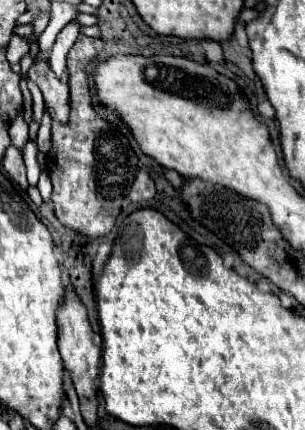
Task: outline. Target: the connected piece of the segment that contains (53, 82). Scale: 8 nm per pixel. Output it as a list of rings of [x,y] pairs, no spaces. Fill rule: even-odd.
[[[37,61],[29,69],[29,79],[39,85],[45,97],[45,105],[53,119],[67,121],[69,117],[69,87],[51,71],[47,61]]]

